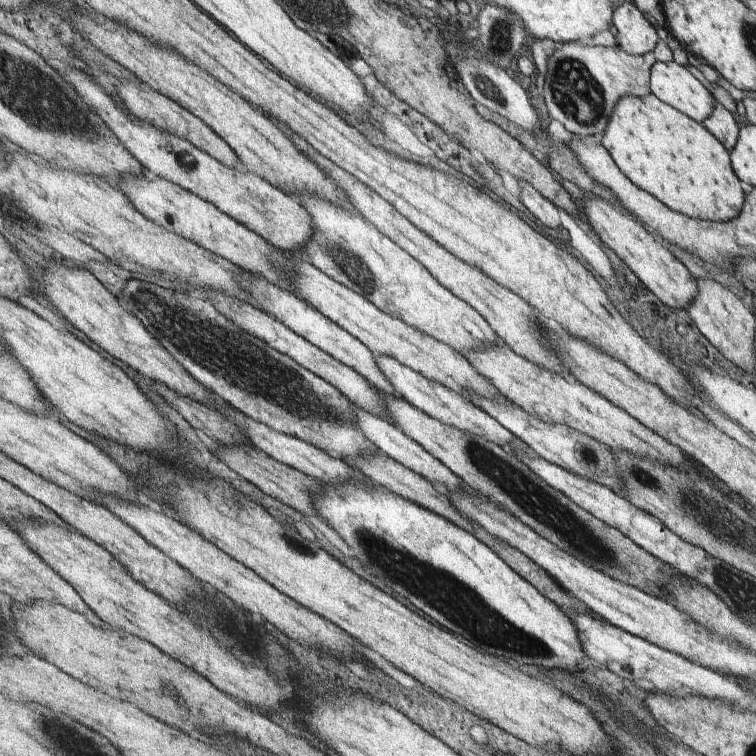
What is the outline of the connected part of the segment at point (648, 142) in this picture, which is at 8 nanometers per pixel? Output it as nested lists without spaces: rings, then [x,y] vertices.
[[[653,94],[645,97],[626,95],[617,102],[612,119],[603,133],[602,146],[630,180],[648,191],[673,211],[690,218],[727,221],[742,208],[745,193],[731,165],[729,150],[706,127]]]

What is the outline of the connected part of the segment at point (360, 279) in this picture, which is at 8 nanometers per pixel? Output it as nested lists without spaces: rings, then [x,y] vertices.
[[[296,195],[296,199],[306,206],[313,218],[315,233],[302,250],[306,250],[318,270],[365,296],[386,314],[402,319],[457,351],[470,353],[502,344],[500,336],[482,314],[442,286],[417,258],[360,214],[349,213],[311,195]]]

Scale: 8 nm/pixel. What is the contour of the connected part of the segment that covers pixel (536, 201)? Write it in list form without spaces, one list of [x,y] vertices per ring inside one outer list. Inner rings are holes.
[[[518,180],[522,204],[546,226],[561,226],[559,208],[529,182]]]

